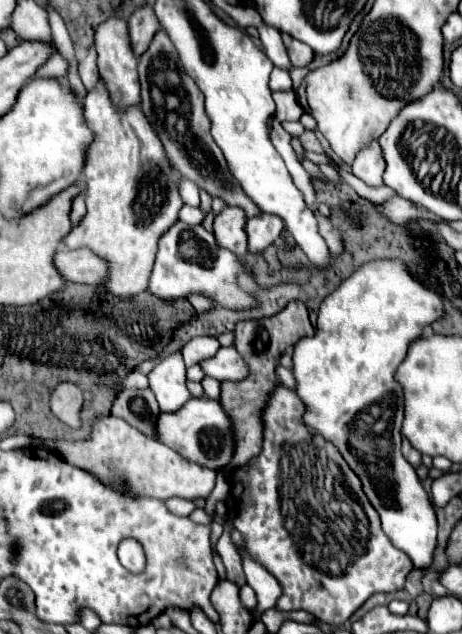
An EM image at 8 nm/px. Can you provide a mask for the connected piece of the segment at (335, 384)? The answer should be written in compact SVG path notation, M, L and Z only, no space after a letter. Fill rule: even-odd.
M374 260L358 268L350 278L346 278L332 294L324 298L318 310L318 324L314 336L304 336L294 344L294 368L296 394L304 402L304 422L318 434L326 436L354 474L360 478L362 488L376 508L382 520L382 530L396 548L402 548L414 562L414 568L424 568L432 560L436 546L436 512L434 506L416 474L412 464L402 456L400 426L404 412L402 388L394 380L396 368L406 358L408 344L416 340L422 326L432 324L442 316L440 298L416 282L404 268L400 260Z

